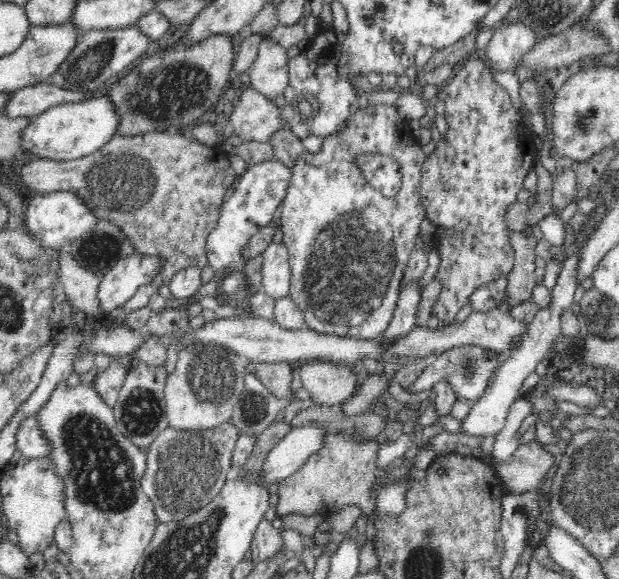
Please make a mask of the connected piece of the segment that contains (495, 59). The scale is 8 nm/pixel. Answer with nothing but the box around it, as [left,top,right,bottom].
[482,20,538,71]

